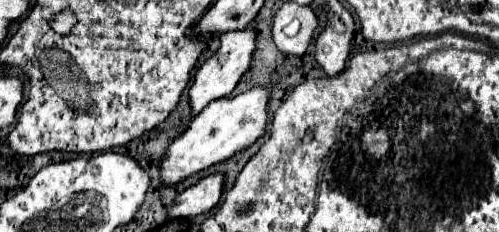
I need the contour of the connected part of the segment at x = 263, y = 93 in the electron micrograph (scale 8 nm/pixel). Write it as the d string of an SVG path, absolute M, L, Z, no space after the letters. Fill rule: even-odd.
M257 85L251 87L249 91L231 97L231 99L217 99L209 103L189 125L189 129L177 137L171 147L167 149L165 157L161 159L161 179L165 185L175 185L189 175L215 165L219 161L229 159L237 151L247 149L253 145L259 137L265 135L267 125L269 125L269 97L271 97L271 87Z

